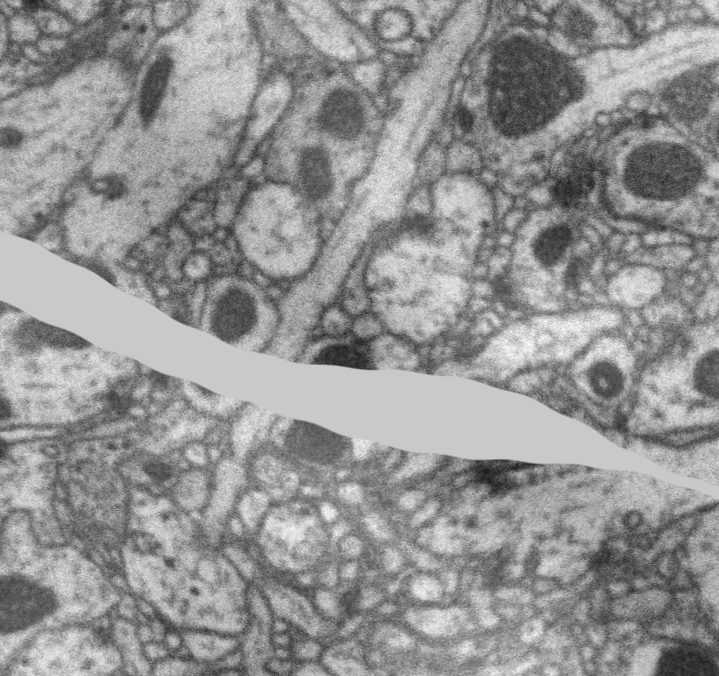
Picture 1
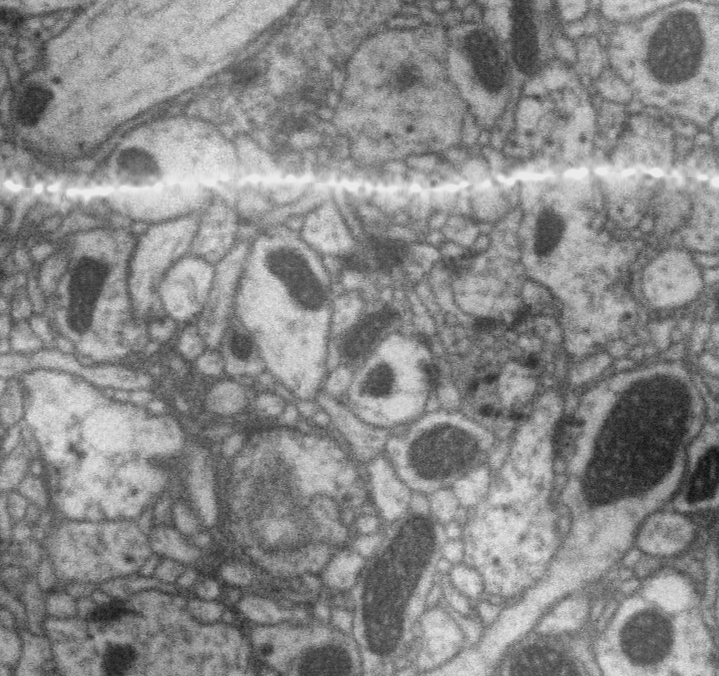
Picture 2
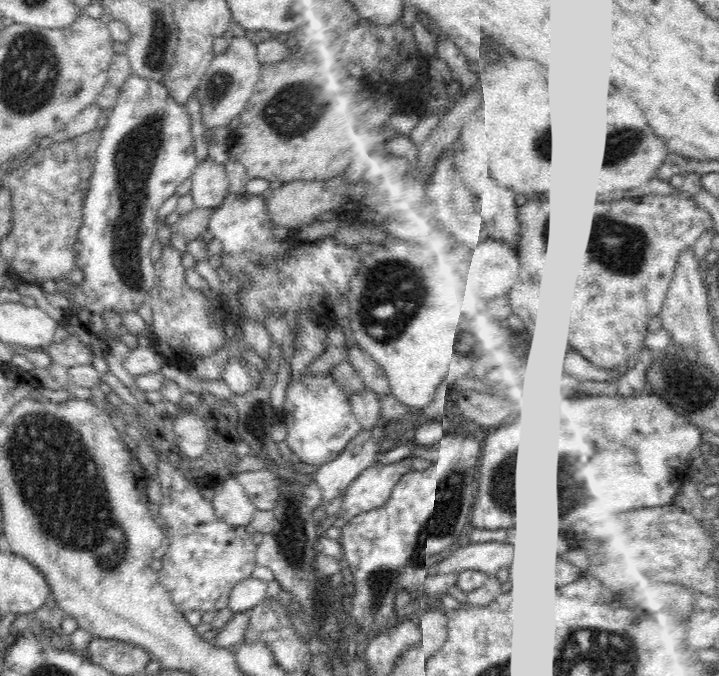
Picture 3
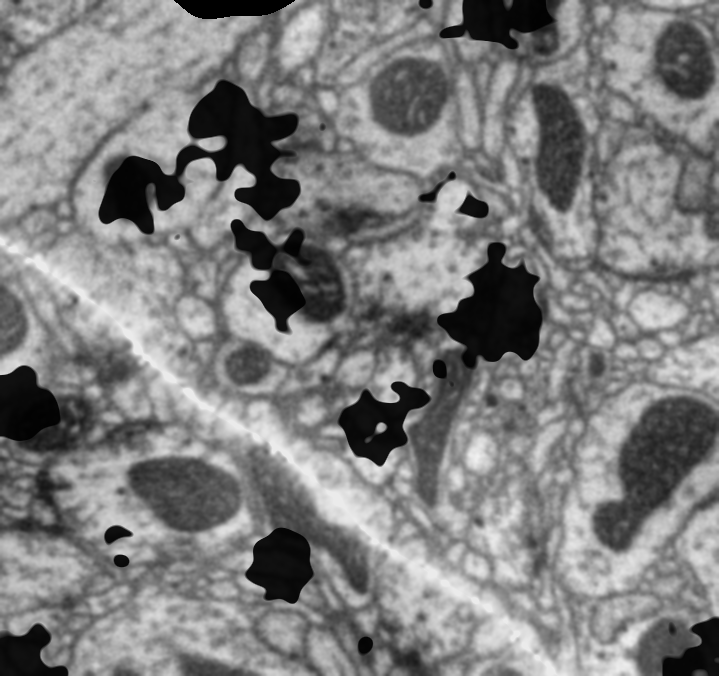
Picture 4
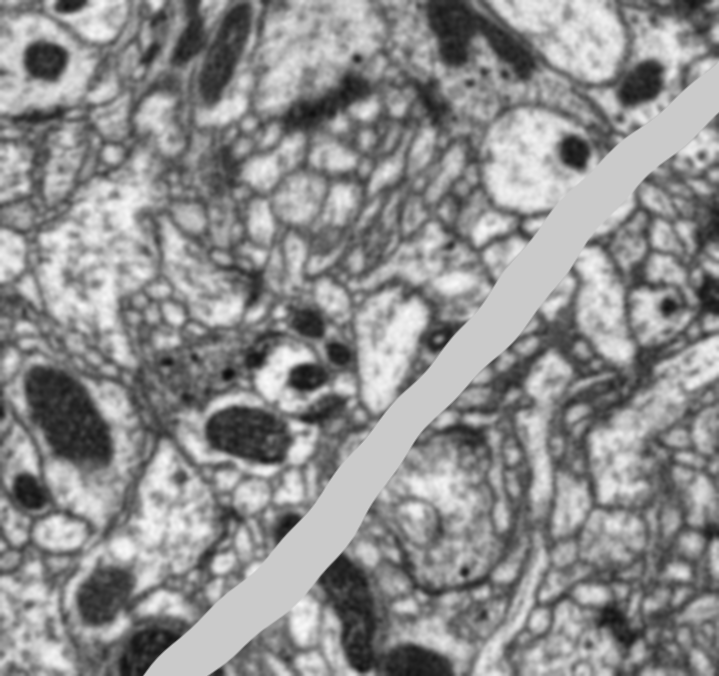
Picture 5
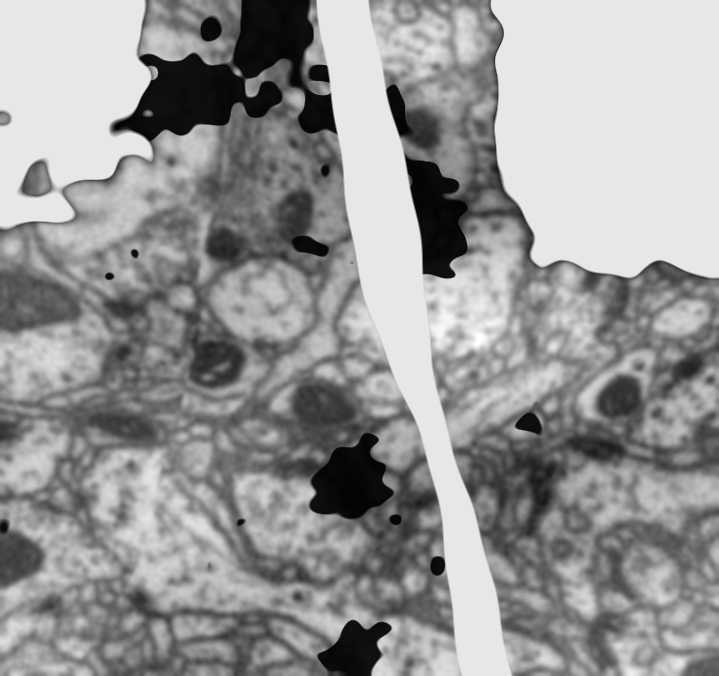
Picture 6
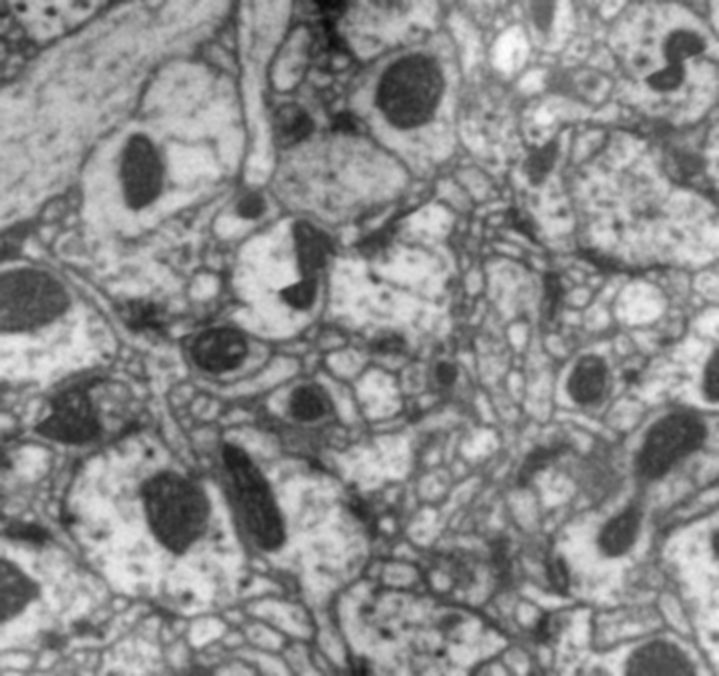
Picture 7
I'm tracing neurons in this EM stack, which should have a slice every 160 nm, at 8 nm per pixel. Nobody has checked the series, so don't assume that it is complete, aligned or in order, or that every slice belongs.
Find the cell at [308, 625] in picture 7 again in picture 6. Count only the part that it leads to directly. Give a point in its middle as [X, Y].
[303, 642]

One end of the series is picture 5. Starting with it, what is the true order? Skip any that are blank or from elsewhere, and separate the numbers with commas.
5, 2, 3, 4, 7, 6, 1

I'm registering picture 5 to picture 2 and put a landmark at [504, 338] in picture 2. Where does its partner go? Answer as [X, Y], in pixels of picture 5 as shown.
[189, 340]

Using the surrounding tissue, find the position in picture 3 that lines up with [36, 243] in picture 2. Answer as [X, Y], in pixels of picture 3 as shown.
[695, 215]

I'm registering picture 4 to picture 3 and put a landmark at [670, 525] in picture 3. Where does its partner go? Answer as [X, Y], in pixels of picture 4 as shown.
[50, 542]

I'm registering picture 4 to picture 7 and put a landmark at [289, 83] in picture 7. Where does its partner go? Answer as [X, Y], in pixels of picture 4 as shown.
[285, 99]

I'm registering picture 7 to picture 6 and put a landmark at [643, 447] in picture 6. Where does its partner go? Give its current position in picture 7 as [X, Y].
[617, 443]

